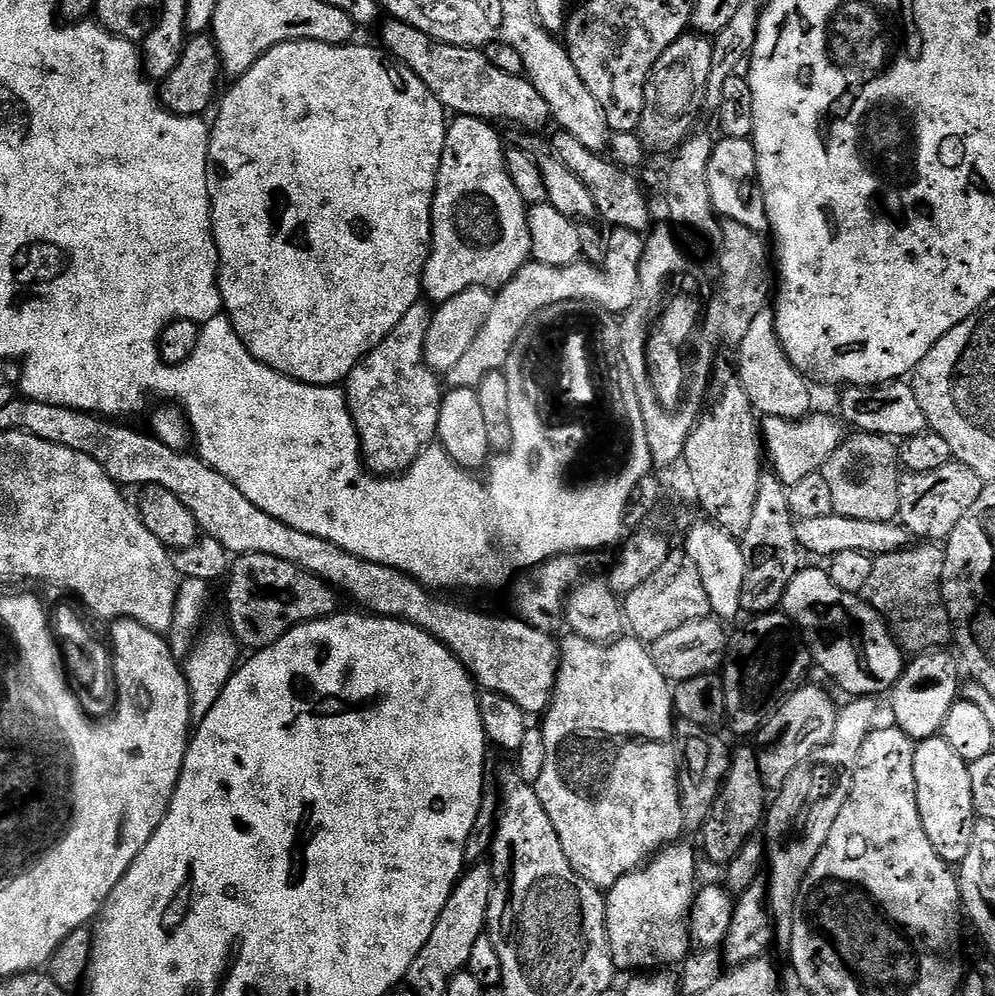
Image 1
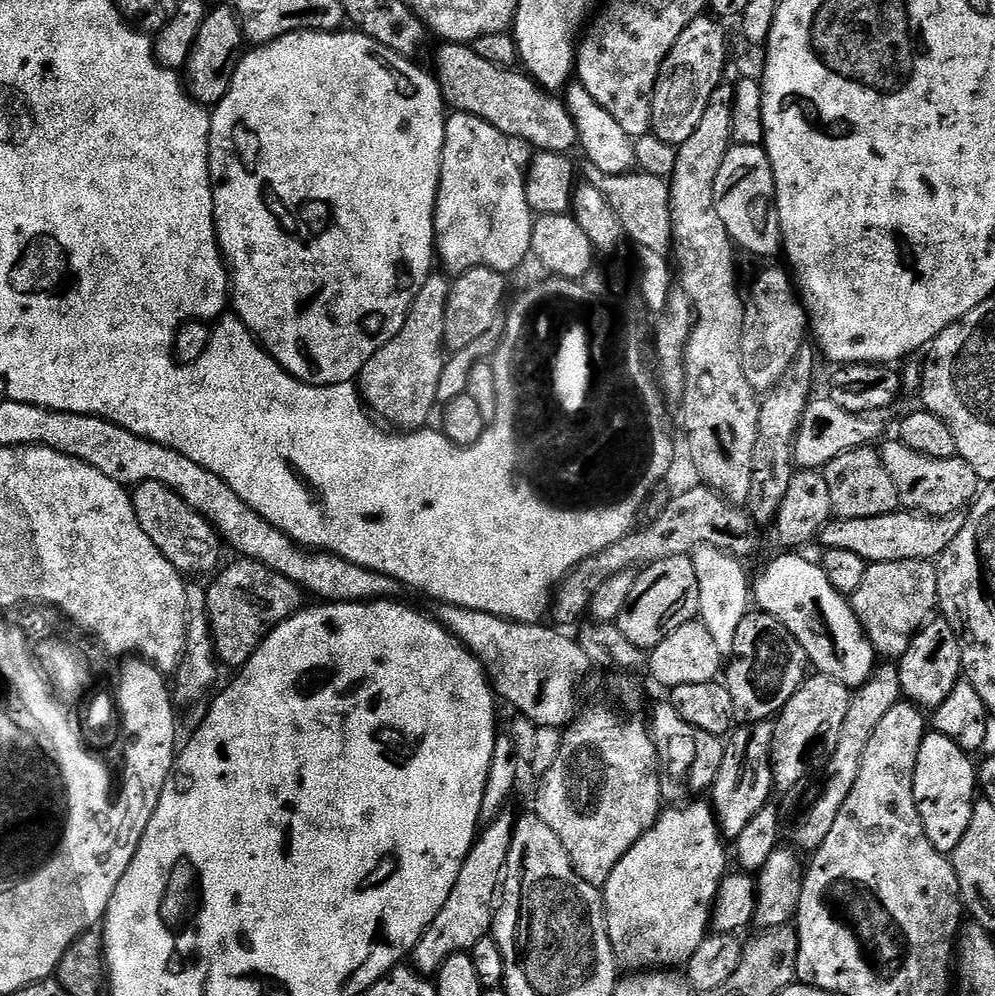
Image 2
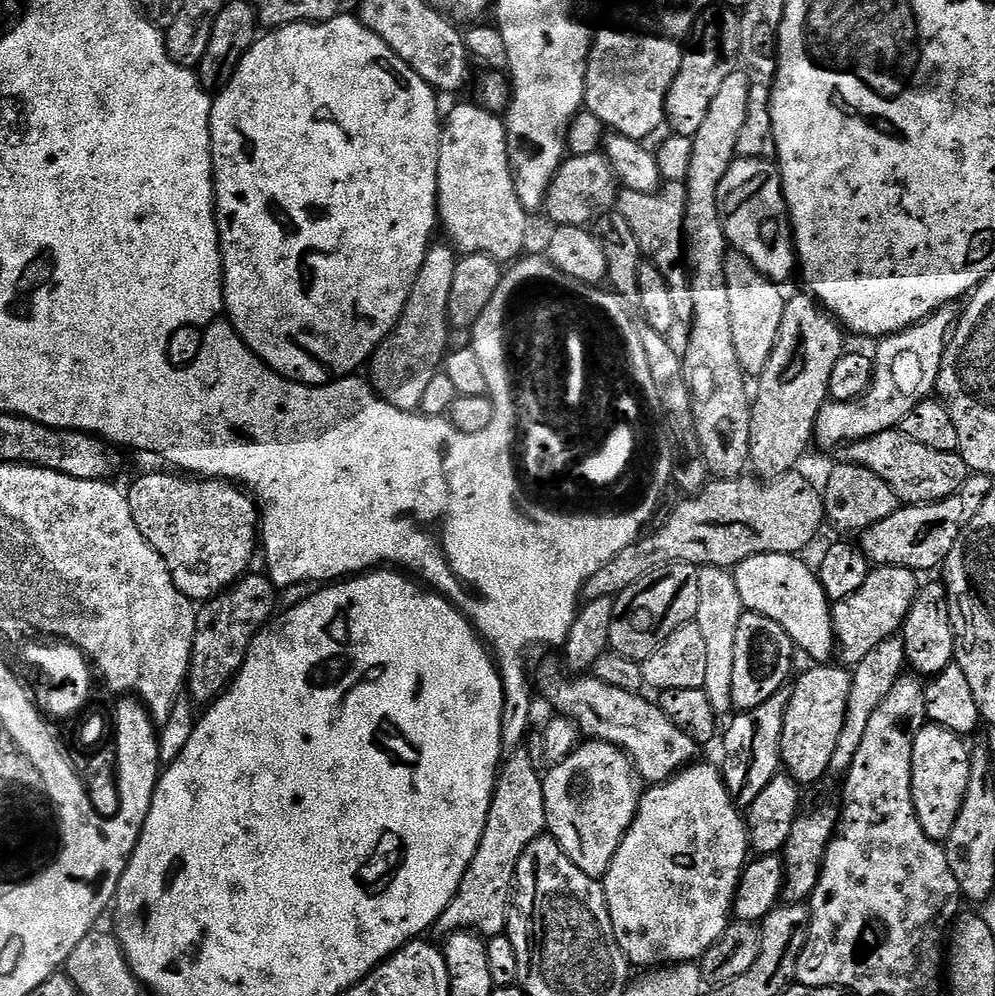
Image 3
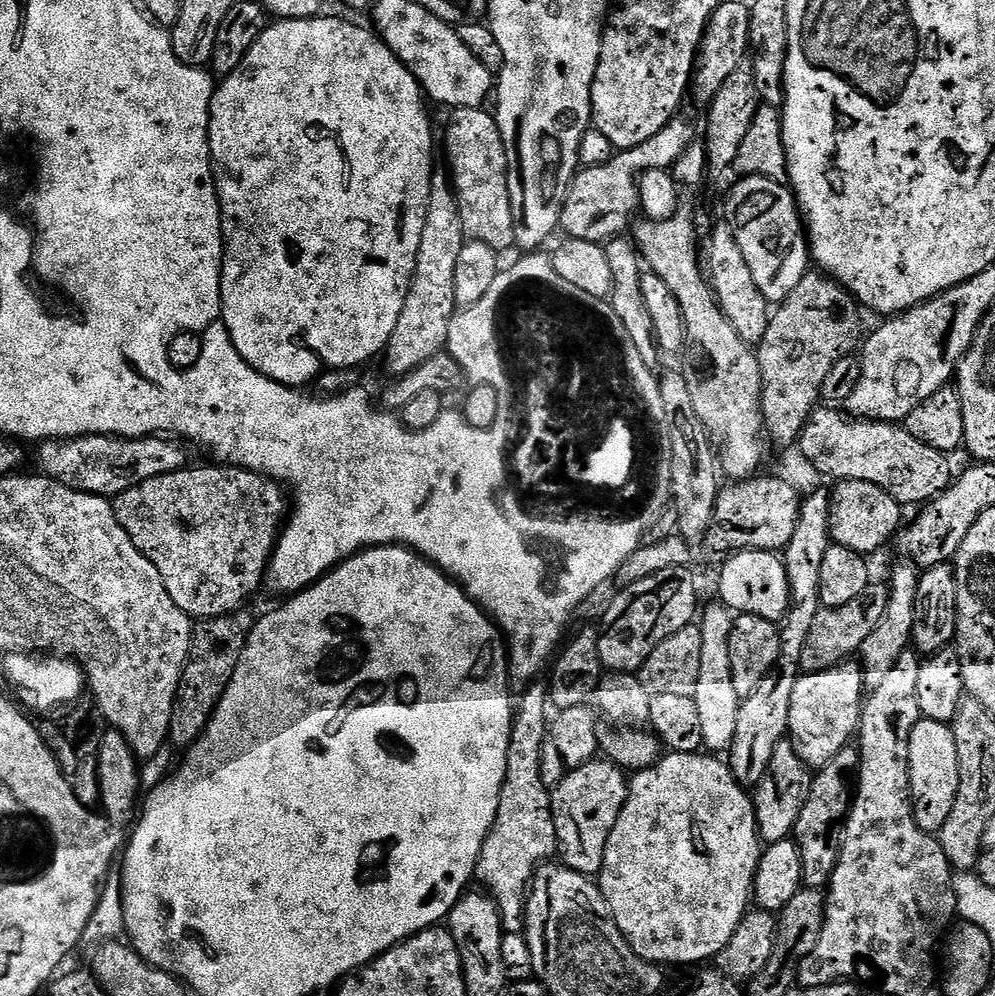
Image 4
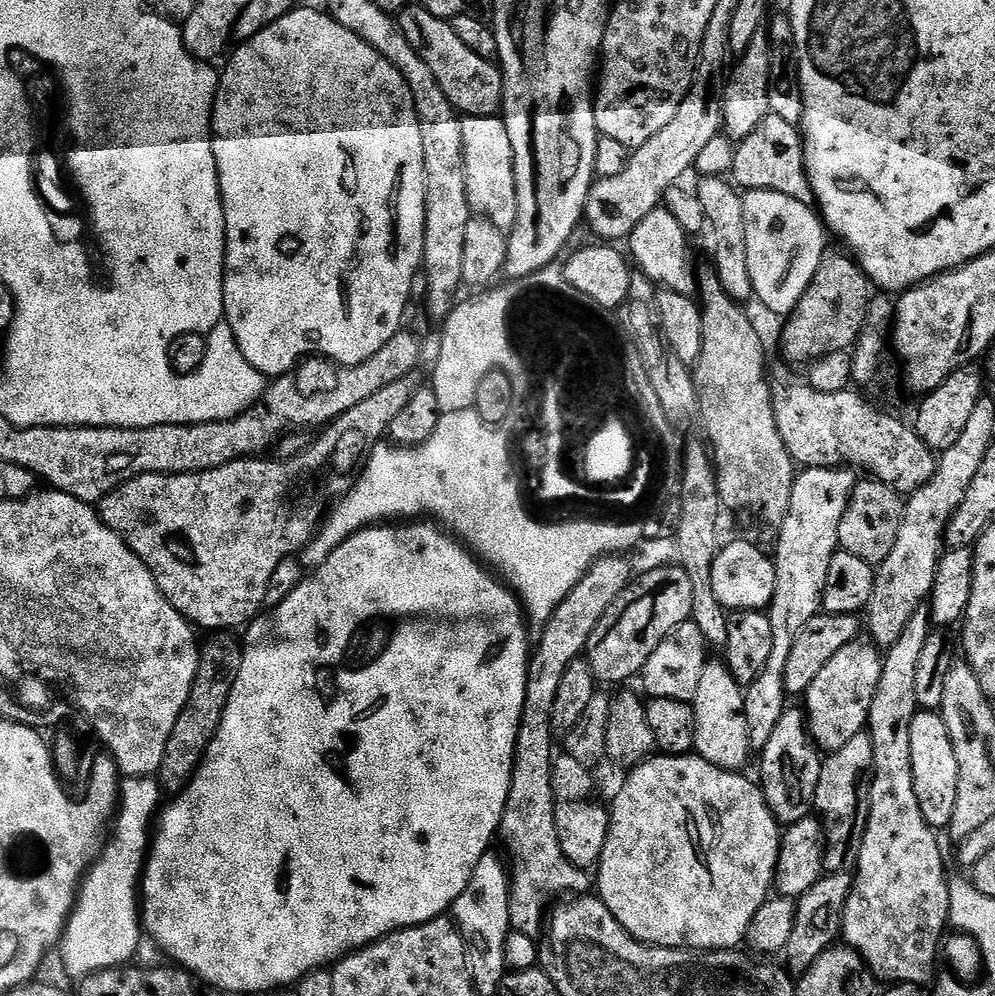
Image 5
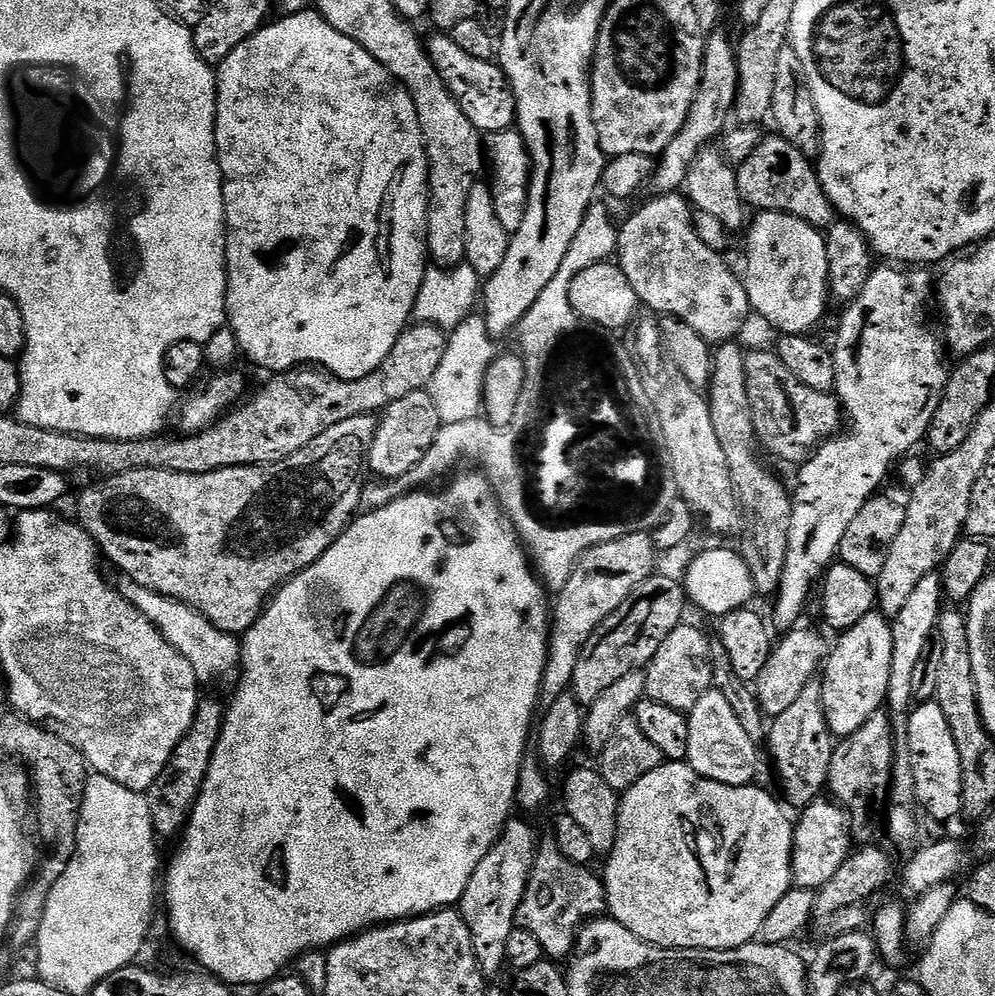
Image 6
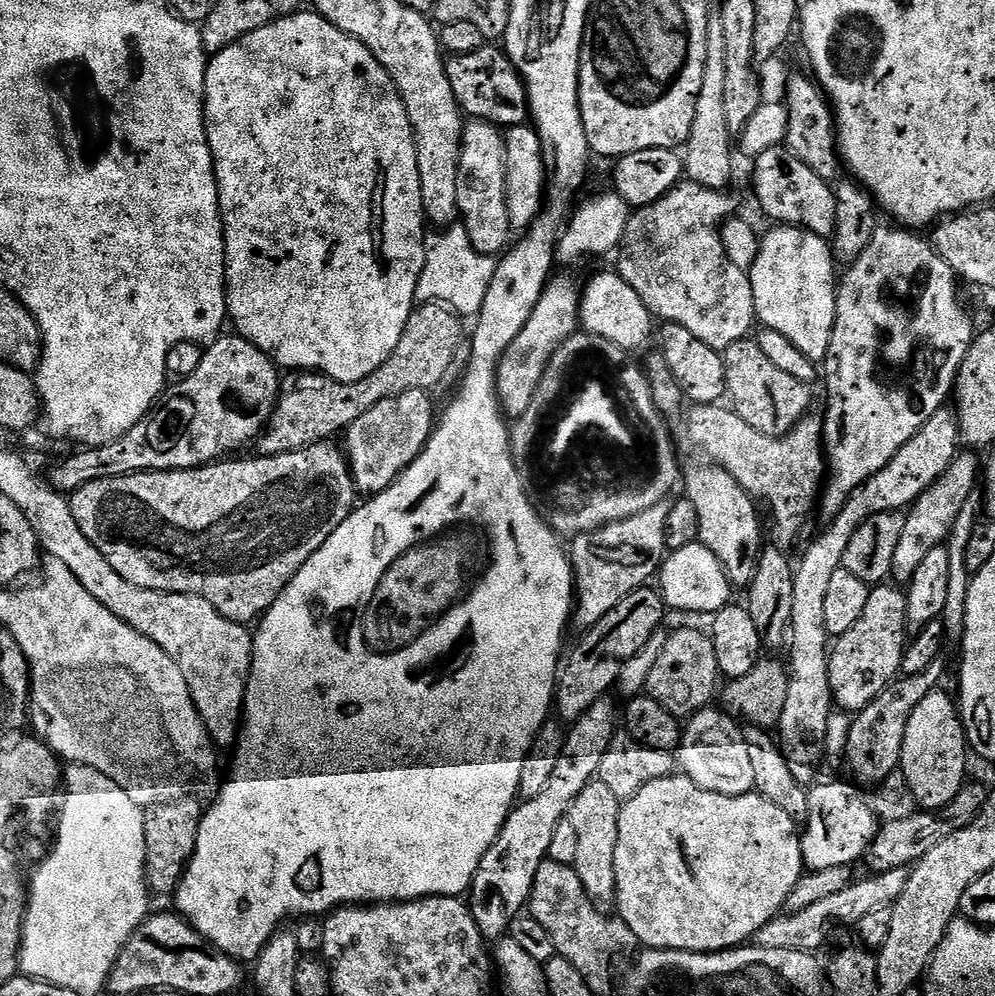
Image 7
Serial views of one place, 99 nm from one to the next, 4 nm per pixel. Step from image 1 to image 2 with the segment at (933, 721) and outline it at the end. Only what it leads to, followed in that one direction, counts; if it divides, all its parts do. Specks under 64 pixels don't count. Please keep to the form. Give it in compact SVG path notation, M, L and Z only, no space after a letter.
M943 618L929 619L928 623L913 636L907 650L898 657L900 690L903 699L921 710L934 710L950 694L956 684L961 683L960 641L956 631Z

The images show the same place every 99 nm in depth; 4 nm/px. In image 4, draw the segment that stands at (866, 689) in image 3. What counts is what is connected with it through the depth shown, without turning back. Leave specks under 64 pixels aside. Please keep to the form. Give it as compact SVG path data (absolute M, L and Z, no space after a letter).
M900 562L900 565L892 572L892 581L887 581L888 605L886 614L882 614L882 622L874 626L874 634L862 642L858 653L859 663L864 669L864 687L869 693L878 690L882 682L889 676L890 670L894 670L894 664L898 658L902 658L904 652L909 651L912 644L912 631L914 630L914 602L918 598L918 582L920 572L911 562Z

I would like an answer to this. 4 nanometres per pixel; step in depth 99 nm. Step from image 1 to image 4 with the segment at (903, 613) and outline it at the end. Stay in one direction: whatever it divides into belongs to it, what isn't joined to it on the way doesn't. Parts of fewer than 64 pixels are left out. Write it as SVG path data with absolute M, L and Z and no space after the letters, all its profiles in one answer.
M872 582L865 592L854 598L854 602L846 602L846 606L821 607L814 618L814 626L810 626L810 638L806 638L806 646L802 650L801 673L821 672L855 657L859 653L862 642L866 642L866 638L874 634L874 626L882 622L882 614L886 614L887 605L887 587L883 583Z

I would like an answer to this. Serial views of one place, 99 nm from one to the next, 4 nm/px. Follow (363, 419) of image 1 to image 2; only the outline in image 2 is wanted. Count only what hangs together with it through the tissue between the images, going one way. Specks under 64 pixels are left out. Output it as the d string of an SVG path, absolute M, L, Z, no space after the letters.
M447 275L429 276L414 298L402 330L398 330L398 334L394 334L394 338L390 338L386 346L373 354L359 374L358 387L365 405L377 417L380 415L379 419L393 429L423 429L427 425L424 423L431 418L432 411L435 408L437 411L438 381L442 378L446 359L446 302L450 298L451 289Z

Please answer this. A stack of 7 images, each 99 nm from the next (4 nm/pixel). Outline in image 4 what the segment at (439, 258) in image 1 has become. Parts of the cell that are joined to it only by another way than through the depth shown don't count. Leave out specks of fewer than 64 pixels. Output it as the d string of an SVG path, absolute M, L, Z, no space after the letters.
M457 108L451 113L452 116L448 120L448 136L450 140L450 156L452 158L452 172L450 171L451 179L454 181L454 191L456 193L456 204L460 208L462 214L462 226L464 227L464 234L468 240L477 240L486 246L497 250L503 248L513 247L516 244L516 223L514 222L514 210L512 209L512 199L510 198L510 190L508 189L508 151L505 150L504 145L500 139L500 127L496 124L496 117L491 111L484 108Z

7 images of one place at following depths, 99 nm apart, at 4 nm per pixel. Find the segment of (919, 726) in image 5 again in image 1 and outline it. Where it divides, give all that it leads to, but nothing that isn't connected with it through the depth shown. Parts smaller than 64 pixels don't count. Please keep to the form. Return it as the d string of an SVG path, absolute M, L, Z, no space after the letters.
M943 735L916 744L914 754L914 786L918 798L918 814L922 818L922 830L930 838L930 846L938 850L949 866L959 866L970 850L972 826L978 817L974 810L974 790L970 790L968 763L958 758Z

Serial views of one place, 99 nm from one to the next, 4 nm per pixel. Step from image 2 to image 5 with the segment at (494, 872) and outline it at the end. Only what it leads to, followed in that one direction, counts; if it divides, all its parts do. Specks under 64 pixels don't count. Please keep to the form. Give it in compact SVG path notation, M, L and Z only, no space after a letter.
M627 555L601 556L580 579L578 586L574 586L574 590L570 590L570 594L562 598L558 610L550 614L550 622L539 629L540 641L537 644L535 641L528 657L526 698L518 726L512 781L498 833L499 839L504 839L504 844L512 855L510 922L511 931L518 934L539 937L546 927L546 917L553 901L569 894L587 893L594 884L593 877L585 869L574 866L570 858L562 854L562 846L558 842L558 801L551 789L554 698L562 682L562 674L566 674L574 661L581 659L582 653L587 649L590 634L594 634L594 626L598 626L606 610L610 610L610 606L624 593L633 579L632 562Z

